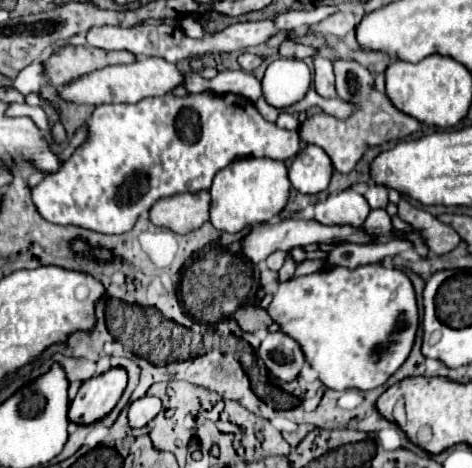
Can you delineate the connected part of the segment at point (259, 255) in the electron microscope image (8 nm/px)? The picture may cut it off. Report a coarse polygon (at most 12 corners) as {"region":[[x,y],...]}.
{"region":[[278,220],[252,228],[240,240],[250,264],[272,252],[314,242],[372,238],[362,228],[316,220]]}

